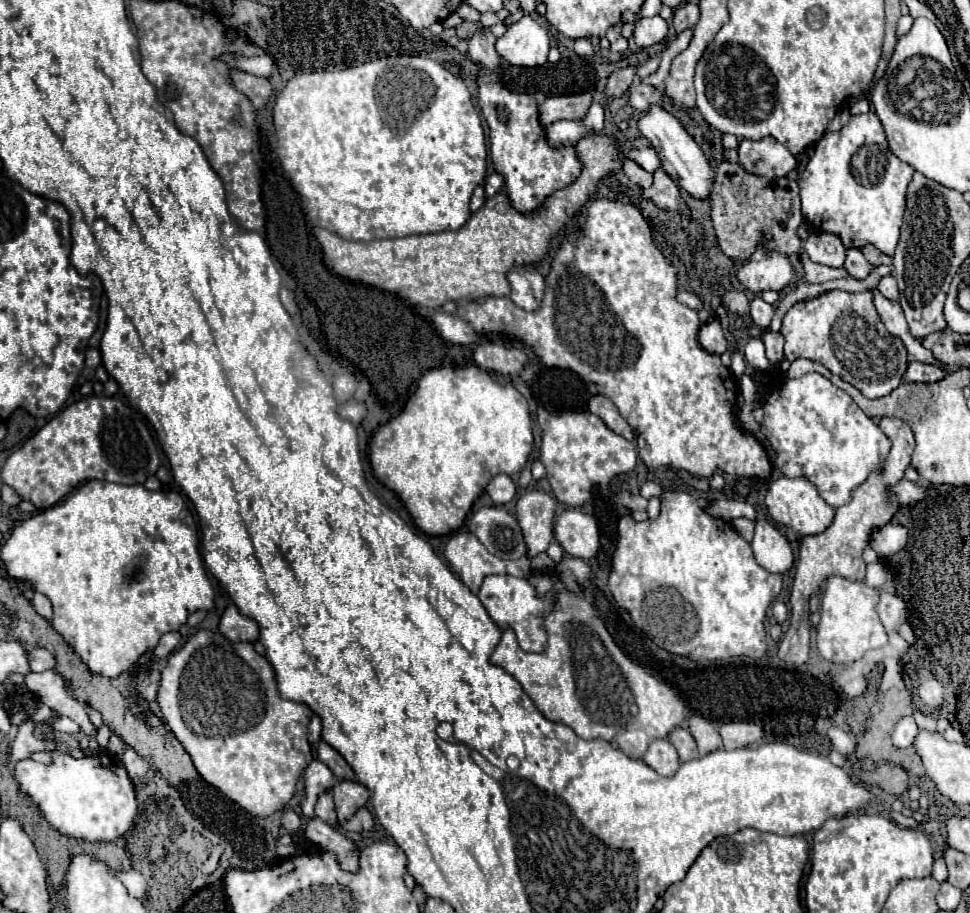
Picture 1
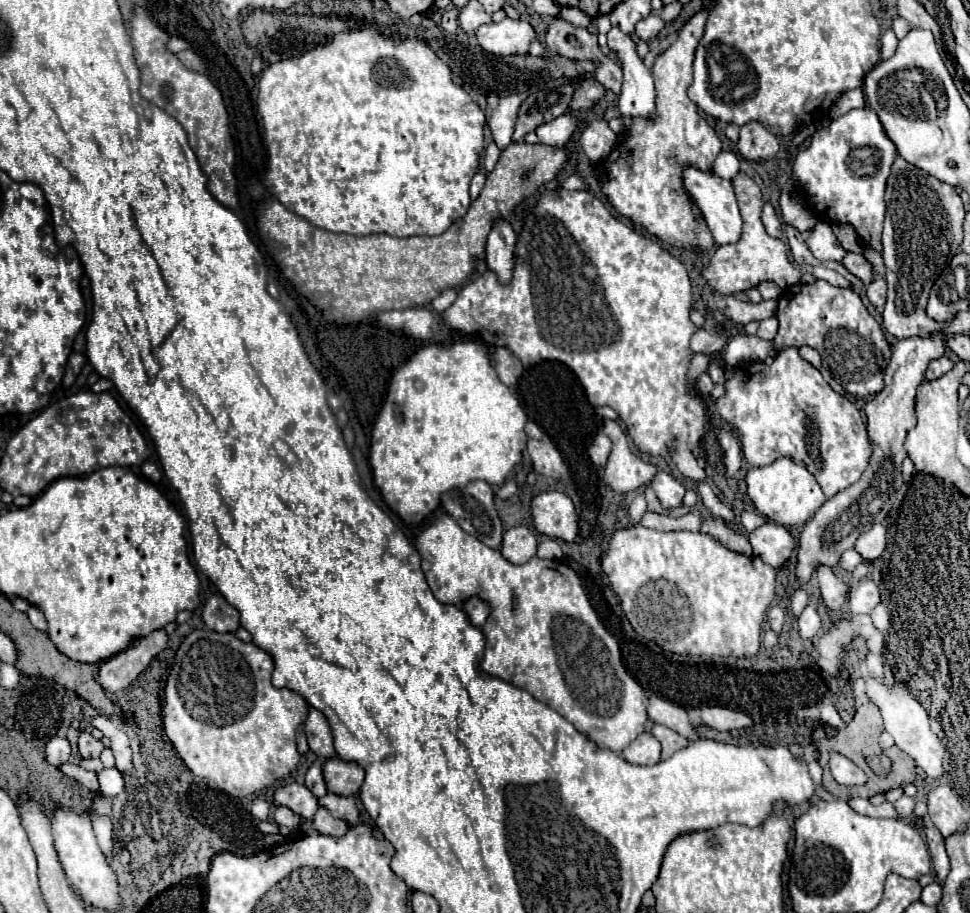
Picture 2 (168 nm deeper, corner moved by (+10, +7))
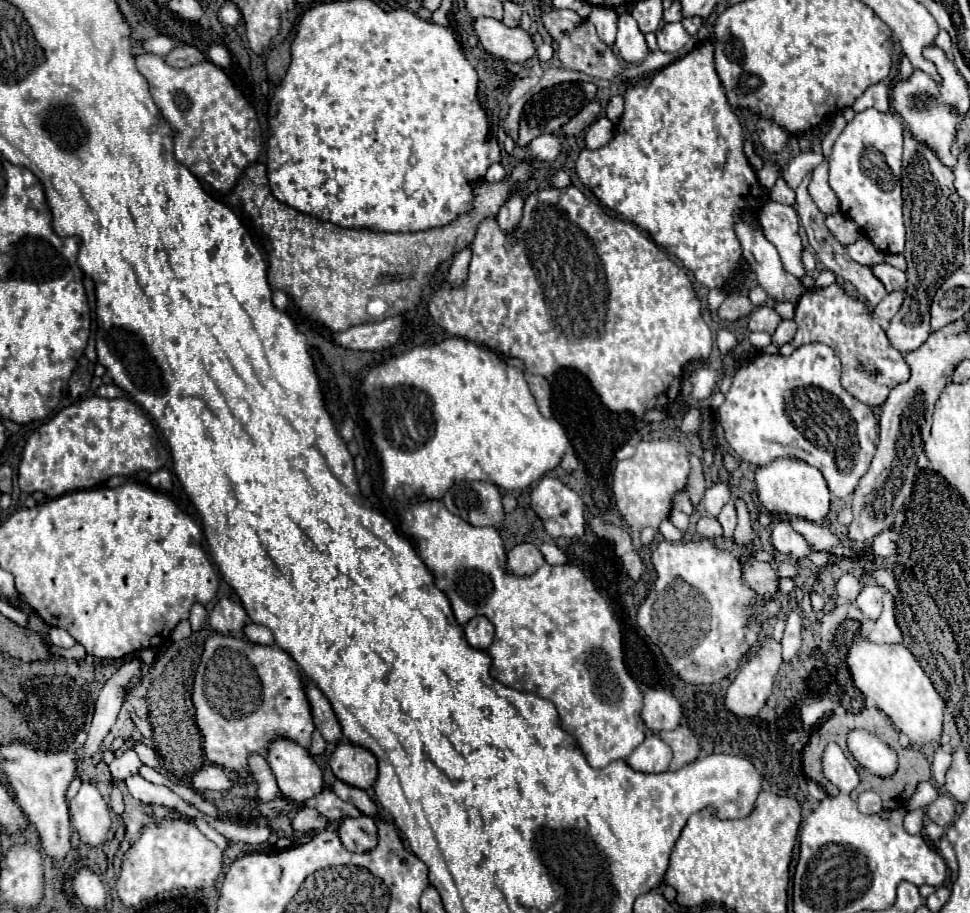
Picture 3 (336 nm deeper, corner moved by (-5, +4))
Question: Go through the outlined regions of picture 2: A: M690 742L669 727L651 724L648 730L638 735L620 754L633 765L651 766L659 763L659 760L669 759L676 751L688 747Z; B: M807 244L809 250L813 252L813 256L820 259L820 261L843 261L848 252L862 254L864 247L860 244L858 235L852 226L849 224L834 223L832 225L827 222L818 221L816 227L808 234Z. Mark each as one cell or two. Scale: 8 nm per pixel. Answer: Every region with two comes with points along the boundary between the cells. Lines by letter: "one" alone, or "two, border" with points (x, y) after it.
A: two, border (648, 729), (649, 733), (661, 746), (660, 759)
B: two, border (831, 225), (832, 232), (837, 241), (848, 251)

